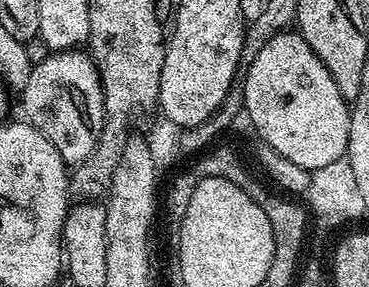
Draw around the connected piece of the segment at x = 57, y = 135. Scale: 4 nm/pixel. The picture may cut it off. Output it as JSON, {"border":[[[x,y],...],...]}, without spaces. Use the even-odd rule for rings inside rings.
{"border":[[[84,49],[59,50],[50,53],[47,60],[32,63],[27,86],[19,93],[19,99],[21,99],[22,108],[25,109],[24,121],[29,122],[39,132],[43,132],[43,136],[47,136],[51,144],[55,144],[66,167],[80,166],[97,151],[97,145],[104,130],[104,92],[96,64]]]}

